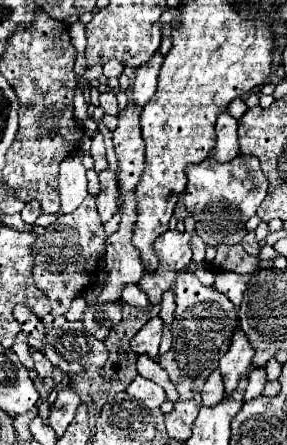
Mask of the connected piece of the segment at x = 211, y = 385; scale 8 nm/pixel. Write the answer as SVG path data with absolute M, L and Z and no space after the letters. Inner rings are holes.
M218 370L210 374L202 388L202 404L204 406L216 406L218 402L224 400L224 386L222 386L222 376Z

